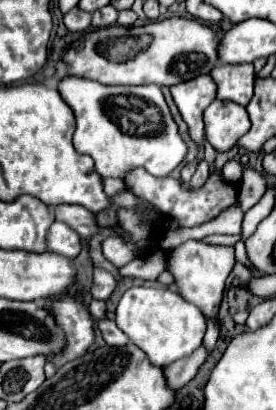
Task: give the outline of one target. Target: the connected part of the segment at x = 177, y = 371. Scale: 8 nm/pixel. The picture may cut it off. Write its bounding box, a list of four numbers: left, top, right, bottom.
[166,345,210,389]

